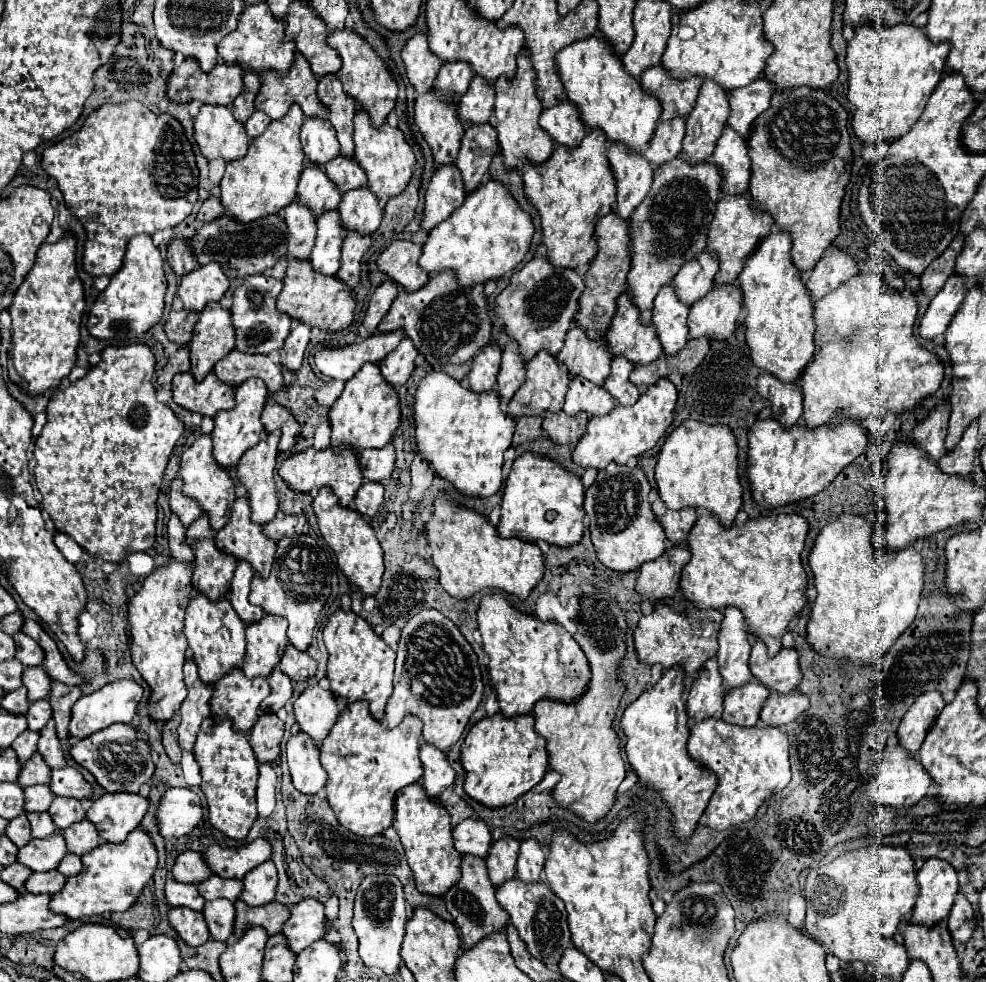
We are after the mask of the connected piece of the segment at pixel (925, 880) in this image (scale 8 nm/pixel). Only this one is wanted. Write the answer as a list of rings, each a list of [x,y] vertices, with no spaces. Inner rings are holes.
[[[925,860],[921,870],[917,872],[917,886],[919,894],[909,922],[927,928],[937,926],[949,916],[955,896],[959,892],[957,872],[945,860]]]

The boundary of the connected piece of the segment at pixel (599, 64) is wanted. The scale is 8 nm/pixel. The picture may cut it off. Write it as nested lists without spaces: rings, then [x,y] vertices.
[[[601,36],[573,42],[573,46],[557,52],[555,70],[561,78],[567,100],[577,106],[585,128],[599,128],[607,140],[627,146],[633,154],[647,150],[649,140],[655,134],[657,118],[661,116],[661,106],[657,106],[657,102],[637,86],[637,80],[625,72],[621,58],[613,54],[609,42]]]

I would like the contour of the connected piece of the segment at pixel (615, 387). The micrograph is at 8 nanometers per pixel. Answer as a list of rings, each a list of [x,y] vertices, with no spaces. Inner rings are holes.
[[[613,358],[611,374],[607,376],[607,380],[603,384],[603,388],[615,398],[615,402],[619,406],[631,406],[639,398],[637,386],[633,386],[629,382],[631,370],[633,370],[633,366],[629,366],[629,362],[625,362],[623,358]]]

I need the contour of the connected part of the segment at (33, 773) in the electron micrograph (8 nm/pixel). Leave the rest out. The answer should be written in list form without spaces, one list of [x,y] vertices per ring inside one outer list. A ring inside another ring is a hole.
[[[35,752],[33,758],[29,758],[29,762],[25,762],[21,766],[21,774],[19,774],[17,784],[21,788],[35,786],[35,784],[47,784],[49,782],[49,774],[51,774],[51,768],[45,766],[45,760],[41,758],[41,754]]]

